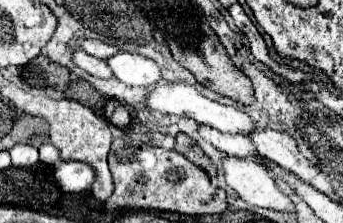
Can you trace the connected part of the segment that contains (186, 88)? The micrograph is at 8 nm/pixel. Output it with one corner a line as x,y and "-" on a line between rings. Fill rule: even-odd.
185,83
185,85
157,85
153,87
153,91
147,95
147,107
165,115
181,115
181,117
189,117
195,119
197,123
221,129
225,133
247,133
249,129
255,129
255,125
251,123
251,119
235,107
227,107
221,103
215,103
211,99
207,99
205,95
201,95
193,85

